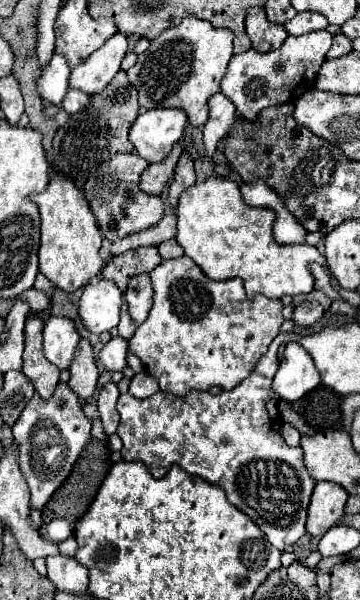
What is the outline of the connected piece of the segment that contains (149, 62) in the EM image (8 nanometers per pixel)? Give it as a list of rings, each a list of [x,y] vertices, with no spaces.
[[[184,18],[178,26],[164,30],[150,42],[150,48],[138,54],[138,62],[128,70],[130,84],[140,92],[140,106],[182,108],[192,126],[202,126],[208,120],[208,100],[220,92],[220,80],[226,74],[228,60],[234,54],[234,32],[214,28],[206,20]]]

